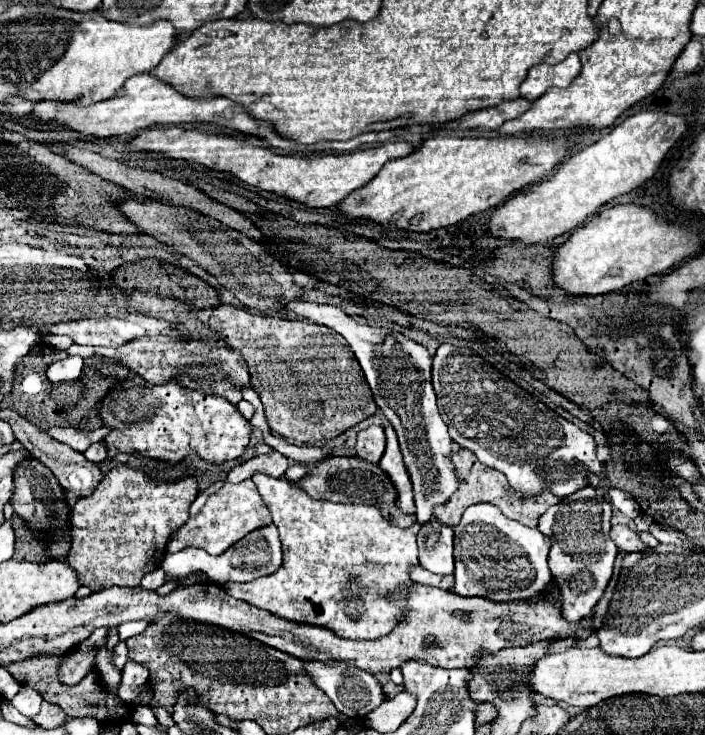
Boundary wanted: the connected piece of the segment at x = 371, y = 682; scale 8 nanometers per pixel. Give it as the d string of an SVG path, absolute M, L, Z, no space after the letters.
M305 661L303 663L303 669L305 673L313 679L313 683L327 693L327 697L333 701L333 705L337 707L337 711L345 717L351 717L351 719L363 719L365 715L369 715L373 709L377 709L387 697L383 693L383 687L381 683L367 671L363 669L357 669L349 663L333 663L333 665L327 665L327 663L321 663L321 661Z

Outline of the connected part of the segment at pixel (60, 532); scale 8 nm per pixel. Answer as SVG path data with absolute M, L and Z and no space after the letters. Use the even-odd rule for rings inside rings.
M23 459L13 471L15 491L11 497L13 511L31 525L33 531L45 533L49 539L49 553L53 559L63 561L71 547L71 523L69 523L69 507L65 501L65 489L57 483L55 475L37 459ZM59 515L59 517L57 517Z

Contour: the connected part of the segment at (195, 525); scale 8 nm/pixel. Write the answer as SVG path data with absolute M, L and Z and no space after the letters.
M251 479L237 485L227 481L221 489L209 495L205 507L197 517L189 517L189 521L173 533L167 544L167 553L178 552L186 547L197 547L205 549L209 555L221 555L247 533L265 525L271 525L271 515L263 499L259 497L255 483Z

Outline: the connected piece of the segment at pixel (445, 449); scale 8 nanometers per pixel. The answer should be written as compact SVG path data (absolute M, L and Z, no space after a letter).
M305 301L305 303L289 303L287 313L307 317L313 323L327 325L345 337L345 341L353 349L365 373L365 379L373 391L373 399L377 407L397 431L403 461L413 483L413 493L417 503L417 521L421 525L427 523L431 519L433 507L439 503L445 503L459 487L459 477L453 471L453 463L451 463L453 439L449 437L447 425L443 423L439 415L439 409L435 403L435 391L431 387L429 351L423 345L407 339L403 333L391 331L387 327L359 323L351 315L343 313L339 307Z

